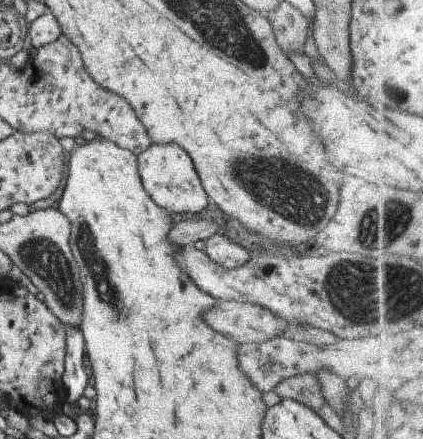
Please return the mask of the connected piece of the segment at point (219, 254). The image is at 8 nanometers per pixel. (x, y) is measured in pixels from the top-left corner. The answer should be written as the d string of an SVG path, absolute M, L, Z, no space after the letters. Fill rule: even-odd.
M216 233L212 237L208 237L208 239L204 239L202 252L212 263L218 263L224 269L240 267L253 254L253 251L240 247L236 243L231 243L224 233Z

